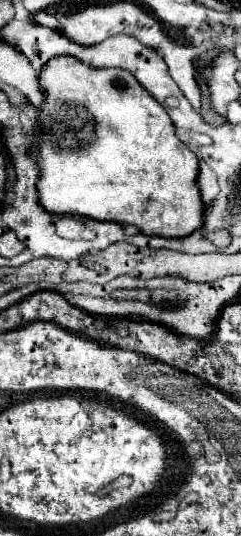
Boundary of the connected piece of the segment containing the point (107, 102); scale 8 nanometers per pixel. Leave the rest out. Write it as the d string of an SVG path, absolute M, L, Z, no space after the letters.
M60 55L42 65L38 83L44 91L44 101L38 107L38 113L42 113L46 105L54 105L54 109L74 109L74 113L82 113L82 117L92 117L96 121L94 137L80 149L38 149L42 141L36 141L30 147L30 155L40 171L40 179L36 183L38 203L46 207L48 213L68 213L90 219L106 219L118 225L134 225L144 235L158 237L184 237L202 227L202 201L196 187L198 157L176 137L166 109L142 89L130 71L94 69L72 55Z

